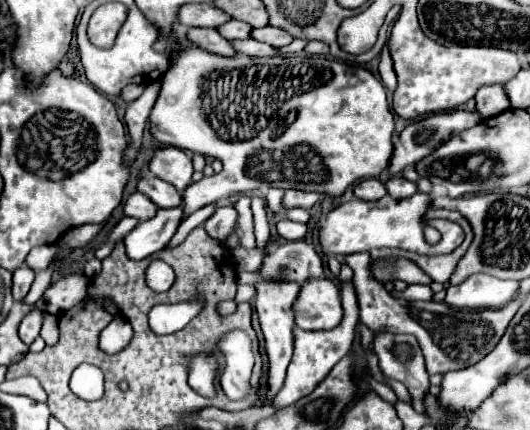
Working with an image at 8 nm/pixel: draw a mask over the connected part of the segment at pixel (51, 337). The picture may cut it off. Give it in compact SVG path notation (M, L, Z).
M45 315L45 323L41 329L41 337L45 339L47 345L55 345L59 339L59 331L57 331L57 317L53 315Z

